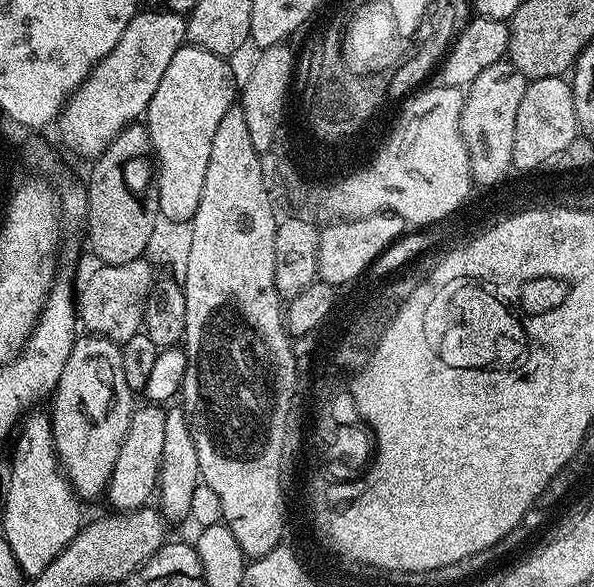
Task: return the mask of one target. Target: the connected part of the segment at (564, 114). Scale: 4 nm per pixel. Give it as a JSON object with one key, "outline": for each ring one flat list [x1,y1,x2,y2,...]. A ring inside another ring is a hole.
{"outline":[[565,76,528,81,523,102,519,102,519,114,515,114,513,168,521,172,544,169,546,162,575,142,578,136,572,83]]}

